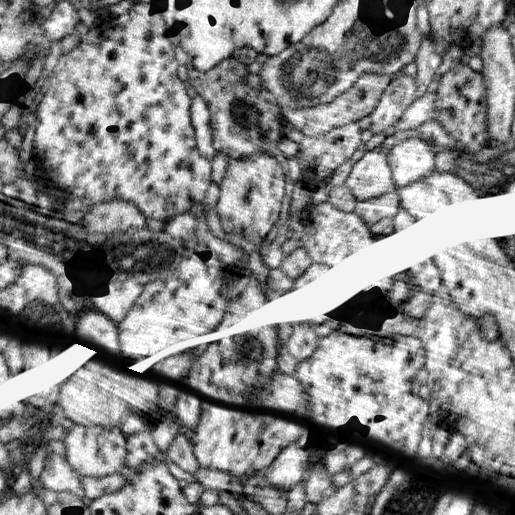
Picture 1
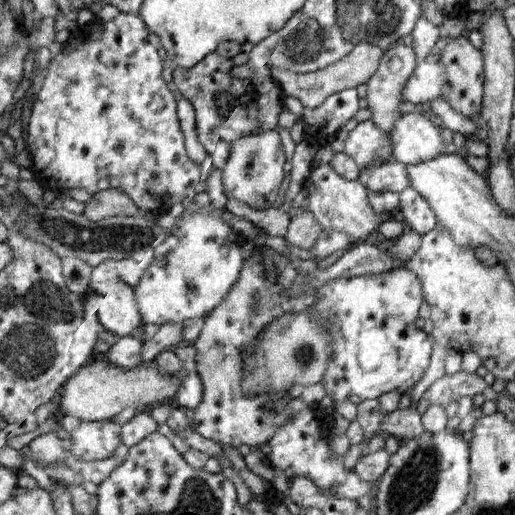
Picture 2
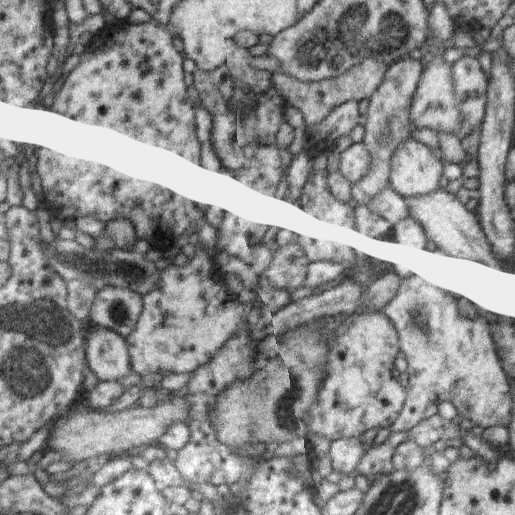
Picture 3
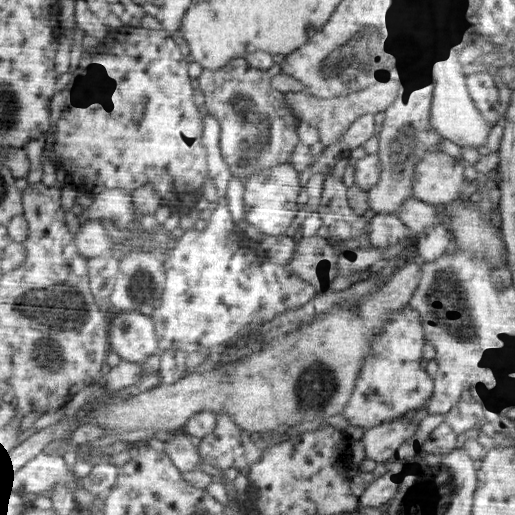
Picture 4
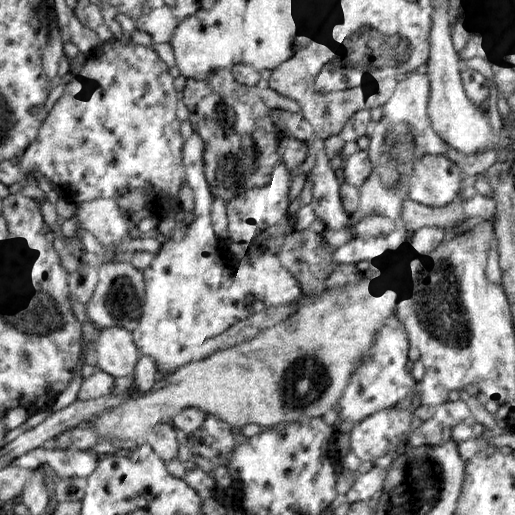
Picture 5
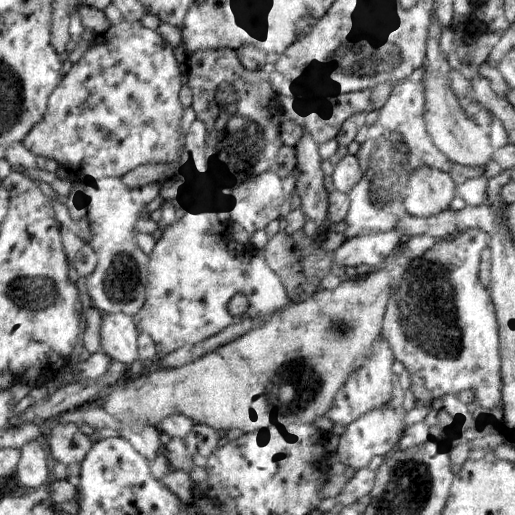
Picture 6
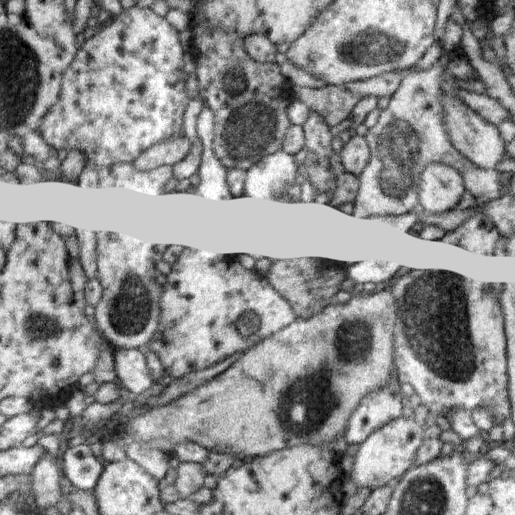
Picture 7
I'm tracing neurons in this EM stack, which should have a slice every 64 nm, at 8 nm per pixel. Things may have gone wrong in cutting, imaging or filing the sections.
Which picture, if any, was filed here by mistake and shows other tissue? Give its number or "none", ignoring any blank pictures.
none

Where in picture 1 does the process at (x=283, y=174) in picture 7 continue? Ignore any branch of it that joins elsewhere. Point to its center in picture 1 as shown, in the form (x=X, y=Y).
(x=250, y=201)

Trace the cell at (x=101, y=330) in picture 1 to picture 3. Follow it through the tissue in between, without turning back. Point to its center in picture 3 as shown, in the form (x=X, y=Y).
(x=111, y=360)

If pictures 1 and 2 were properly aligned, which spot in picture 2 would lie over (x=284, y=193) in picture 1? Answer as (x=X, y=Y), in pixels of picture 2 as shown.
(x=284, y=161)

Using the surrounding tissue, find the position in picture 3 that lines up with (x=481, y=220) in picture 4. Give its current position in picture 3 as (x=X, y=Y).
(x=463, y=218)

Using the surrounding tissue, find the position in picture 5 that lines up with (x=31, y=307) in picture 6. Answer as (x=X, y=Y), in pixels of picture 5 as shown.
(x=34, y=328)

